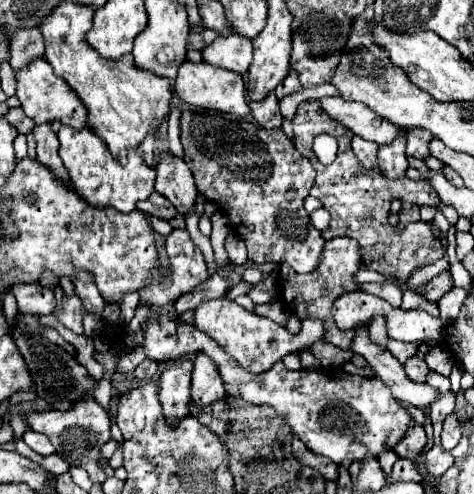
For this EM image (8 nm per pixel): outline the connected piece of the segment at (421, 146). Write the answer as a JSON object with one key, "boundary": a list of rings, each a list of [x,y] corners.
{"boundary":[[[418,128],[408,130],[408,146],[406,146],[406,154],[412,156],[412,158],[418,158],[418,160],[428,158],[428,156],[430,156],[428,142],[430,142],[432,138],[434,138],[434,136],[428,134],[428,130],[418,130]]]}

